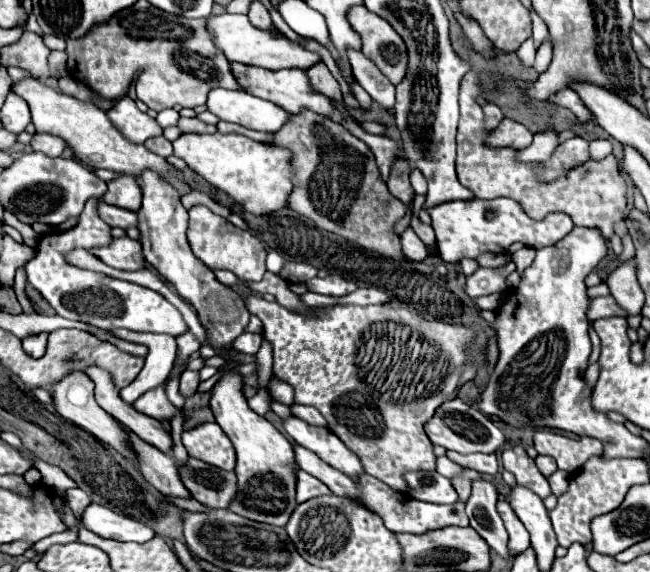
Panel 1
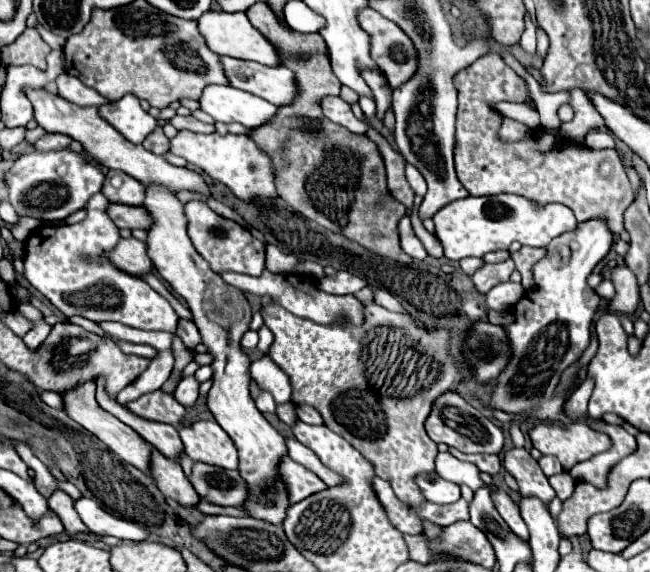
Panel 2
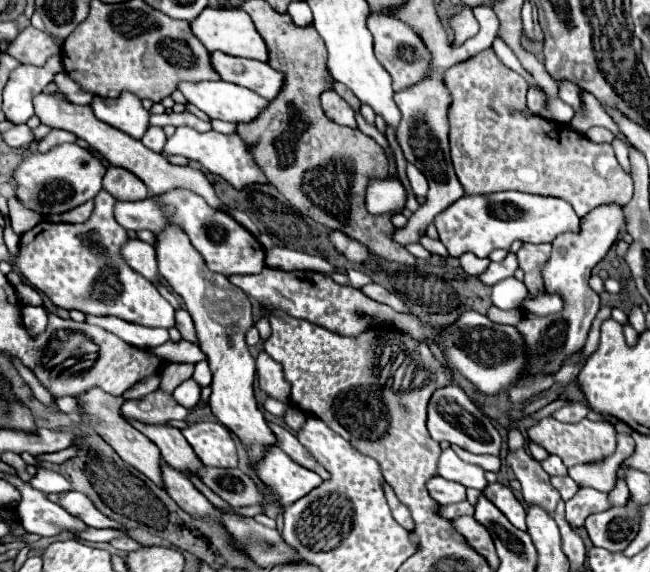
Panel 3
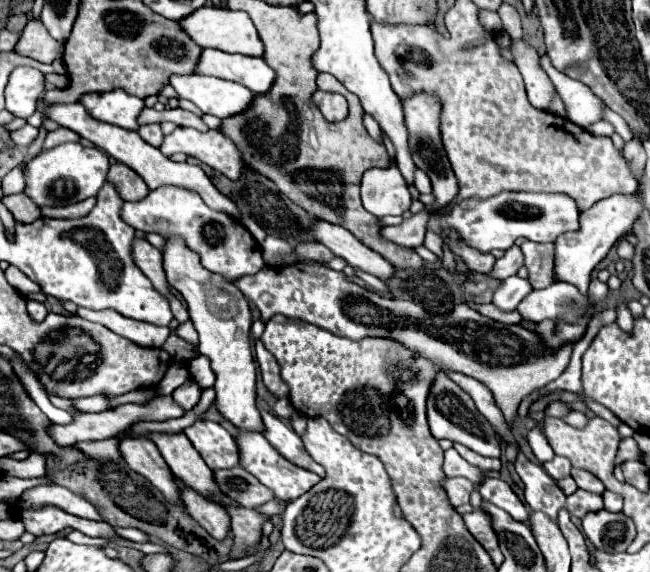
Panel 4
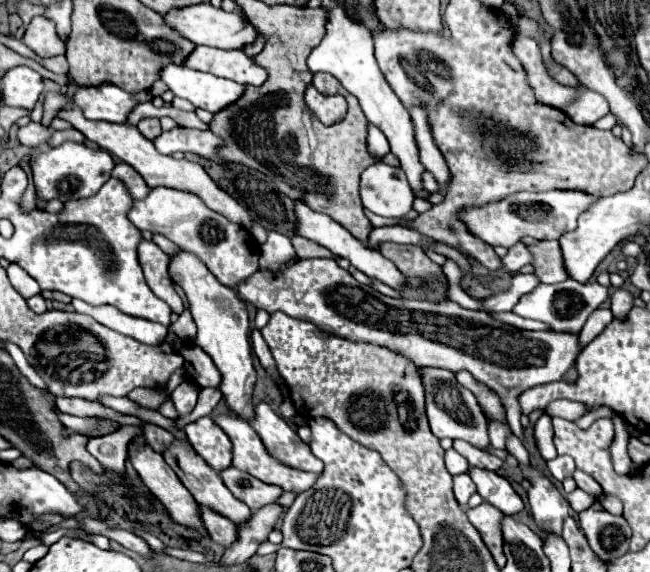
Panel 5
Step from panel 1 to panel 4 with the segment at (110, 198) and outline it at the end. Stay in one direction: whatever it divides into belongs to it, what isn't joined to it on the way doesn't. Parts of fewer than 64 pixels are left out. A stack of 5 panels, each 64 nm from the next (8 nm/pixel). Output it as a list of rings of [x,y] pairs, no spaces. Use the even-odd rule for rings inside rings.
[[[124,164],[110,166],[108,182],[112,182],[116,186],[116,190],[120,192],[120,196],[124,200],[142,200],[150,192],[148,186],[144,184],[144,180],[140,180],[140,176],[136,176],[136,172],[132,172],[132,168],[124,168]]]

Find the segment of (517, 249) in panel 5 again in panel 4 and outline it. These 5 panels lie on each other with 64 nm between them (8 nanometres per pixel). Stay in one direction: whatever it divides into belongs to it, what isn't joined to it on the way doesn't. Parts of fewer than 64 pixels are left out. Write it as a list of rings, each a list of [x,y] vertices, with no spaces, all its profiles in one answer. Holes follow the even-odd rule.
[[[514,244],[512,248],[506,250],[506,254],[500,260],[496,260],[494,270],[490,272],[490,276],[498,278],[498,280],[506,280],[508,276],[514,276],[522,266],[524,266],[524,254]]]

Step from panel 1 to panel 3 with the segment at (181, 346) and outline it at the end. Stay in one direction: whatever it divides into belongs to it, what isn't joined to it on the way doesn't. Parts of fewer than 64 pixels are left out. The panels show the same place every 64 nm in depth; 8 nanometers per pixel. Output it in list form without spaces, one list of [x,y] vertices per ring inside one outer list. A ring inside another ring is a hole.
[[[178,308],[178,310],[176,310],[176,328],[180,330],[180,334],[182,334],[182,338],[184,338],[184,340],[196,342],[194,322],[192,322],[190,314],[188,314],[184,308]]]

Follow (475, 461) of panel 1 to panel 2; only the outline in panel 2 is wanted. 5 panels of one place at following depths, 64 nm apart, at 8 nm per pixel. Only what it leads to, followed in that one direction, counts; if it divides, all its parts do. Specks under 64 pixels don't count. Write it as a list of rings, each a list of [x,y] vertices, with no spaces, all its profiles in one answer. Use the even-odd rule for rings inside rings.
[[[450,448],[450,452],[452,452],[458,460],[466,460],[466,462],[476,464],[482,472],[498,474],[498,470],[500,470],[500,460],[498,460],[498,456],[486,456],[486,454],[462,454],[462,452],[456,450],[456,448]]]

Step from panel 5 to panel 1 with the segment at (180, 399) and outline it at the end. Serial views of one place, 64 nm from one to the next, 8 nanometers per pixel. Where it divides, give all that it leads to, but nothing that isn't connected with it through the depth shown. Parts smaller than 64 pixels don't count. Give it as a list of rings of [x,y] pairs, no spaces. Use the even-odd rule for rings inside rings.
[[[184,370],[182,372],[182,378],[180,378],[180,394],[188,400],[196,394],[198,390],[198,384],[200,384],[200,378],[198,378],[198,372],[192,372],[192,370]]]

